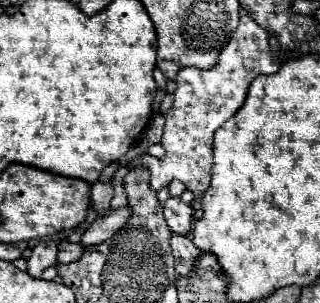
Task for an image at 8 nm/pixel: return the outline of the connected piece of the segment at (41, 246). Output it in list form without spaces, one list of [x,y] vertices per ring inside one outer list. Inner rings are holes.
[[[40,240],[34,244],[28,260],[28,274],[34,278],[40,278],[42,272],[50,266],[56,266],[56,256],[58,256],[58,242],[56,240]]]

